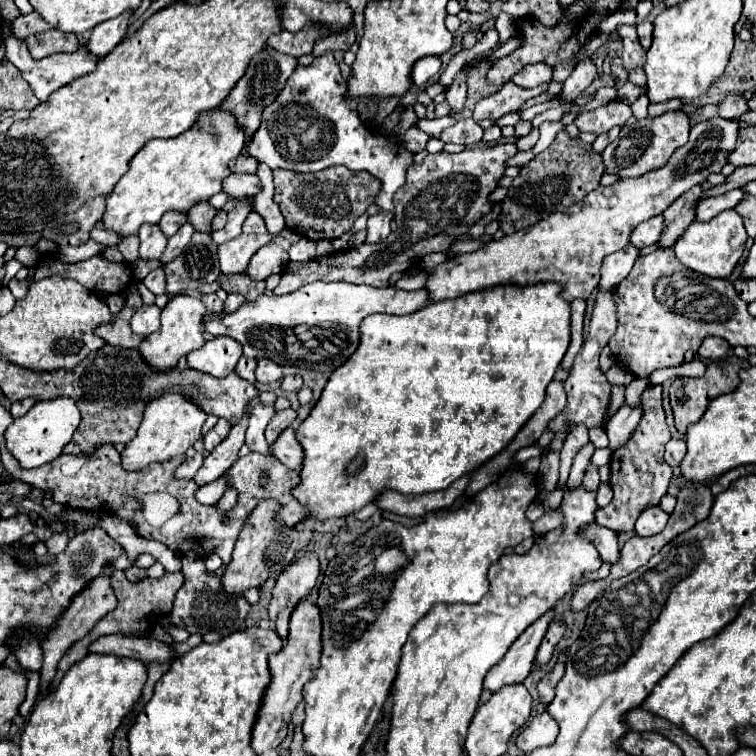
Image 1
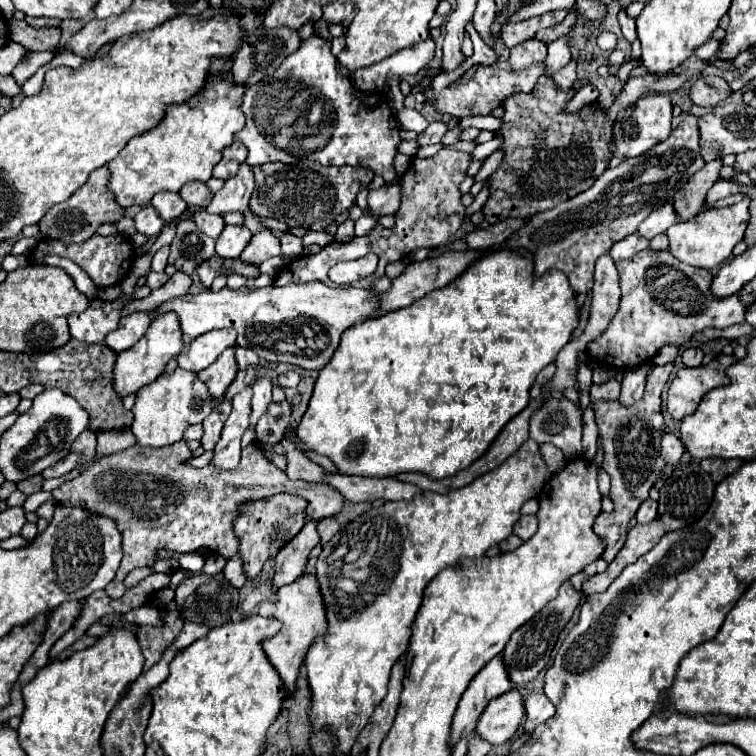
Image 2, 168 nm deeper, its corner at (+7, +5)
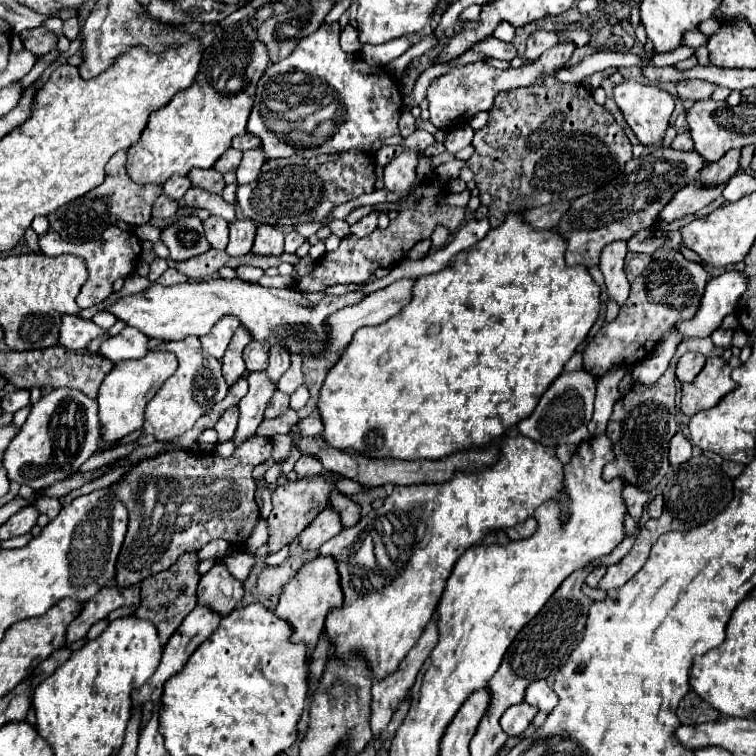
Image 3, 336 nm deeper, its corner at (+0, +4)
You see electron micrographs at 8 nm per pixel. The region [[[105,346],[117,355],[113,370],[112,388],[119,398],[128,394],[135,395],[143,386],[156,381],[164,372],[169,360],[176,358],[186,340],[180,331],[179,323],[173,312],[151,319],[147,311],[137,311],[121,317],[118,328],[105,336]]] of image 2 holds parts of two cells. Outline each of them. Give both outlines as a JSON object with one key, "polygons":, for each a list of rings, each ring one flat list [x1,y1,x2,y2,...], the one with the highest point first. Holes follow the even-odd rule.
{"polygons":[[[137,311,128,316,121,317,118,328,105,336,103,343,111,348,114,353,120,354,129,350,146,334,152,319,147,311]],[[173,312,162,315,159,319,152,319,144,337,129,350,117,354,112,378,112,388,116,395,121,399,128,394,135,395,143,386,156,381,164,372,168,361,179,355,184,343,186,340,183,339,177,317,173,315]]]}

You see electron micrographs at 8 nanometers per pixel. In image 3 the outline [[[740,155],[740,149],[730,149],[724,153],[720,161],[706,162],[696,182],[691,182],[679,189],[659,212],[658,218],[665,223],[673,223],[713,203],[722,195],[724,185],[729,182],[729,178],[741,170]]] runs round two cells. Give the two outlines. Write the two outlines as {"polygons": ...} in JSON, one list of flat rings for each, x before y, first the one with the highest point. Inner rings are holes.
{"polygons":[[[730,149,724,153,720,161,714,163,706,162,705,167,699,172,696,182,706,187,724,186,729,178,735,175,740,169,740,149]],[[691,182,675,193,671,201,659,212,658,218,665,223,673,223,685,216,693,215,718,199,723,189,724,186,706,187]]]}

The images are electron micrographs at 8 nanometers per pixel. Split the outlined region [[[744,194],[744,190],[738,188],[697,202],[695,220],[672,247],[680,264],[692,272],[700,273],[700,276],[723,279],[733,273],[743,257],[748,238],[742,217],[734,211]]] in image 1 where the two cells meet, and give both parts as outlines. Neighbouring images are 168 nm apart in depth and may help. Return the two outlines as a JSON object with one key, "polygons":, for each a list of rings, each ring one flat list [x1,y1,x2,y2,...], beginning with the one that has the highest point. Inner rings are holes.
{"polygons":[[[742,188,733,189,723,195,703,198,697,202,695,208,695,221,709,222,711,219,718,217,722,211,734,209,741,201,745,192]],[[729,209,722,211,718,217,709,222,693,221,679,237,672,247,680,264,685,265,692,272,700,273,700,276,712,278,728,278,733,273,736,265,743,257,745,242,747,241,747,231,745,230,742,217]]]}

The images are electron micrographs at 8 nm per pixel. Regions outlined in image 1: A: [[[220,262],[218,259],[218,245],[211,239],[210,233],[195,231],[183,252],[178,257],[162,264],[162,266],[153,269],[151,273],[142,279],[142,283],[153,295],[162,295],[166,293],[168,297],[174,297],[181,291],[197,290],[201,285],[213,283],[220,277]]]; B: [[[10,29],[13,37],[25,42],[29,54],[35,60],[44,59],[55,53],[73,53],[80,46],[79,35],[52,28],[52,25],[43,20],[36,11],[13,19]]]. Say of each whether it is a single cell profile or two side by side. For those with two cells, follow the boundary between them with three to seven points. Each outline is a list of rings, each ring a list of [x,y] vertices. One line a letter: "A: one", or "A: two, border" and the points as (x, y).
A: two, border (162, 265), (165, 279), (166, 292)
B: two, border (52, 28), (35, 35), (30, 35), (23, 41)

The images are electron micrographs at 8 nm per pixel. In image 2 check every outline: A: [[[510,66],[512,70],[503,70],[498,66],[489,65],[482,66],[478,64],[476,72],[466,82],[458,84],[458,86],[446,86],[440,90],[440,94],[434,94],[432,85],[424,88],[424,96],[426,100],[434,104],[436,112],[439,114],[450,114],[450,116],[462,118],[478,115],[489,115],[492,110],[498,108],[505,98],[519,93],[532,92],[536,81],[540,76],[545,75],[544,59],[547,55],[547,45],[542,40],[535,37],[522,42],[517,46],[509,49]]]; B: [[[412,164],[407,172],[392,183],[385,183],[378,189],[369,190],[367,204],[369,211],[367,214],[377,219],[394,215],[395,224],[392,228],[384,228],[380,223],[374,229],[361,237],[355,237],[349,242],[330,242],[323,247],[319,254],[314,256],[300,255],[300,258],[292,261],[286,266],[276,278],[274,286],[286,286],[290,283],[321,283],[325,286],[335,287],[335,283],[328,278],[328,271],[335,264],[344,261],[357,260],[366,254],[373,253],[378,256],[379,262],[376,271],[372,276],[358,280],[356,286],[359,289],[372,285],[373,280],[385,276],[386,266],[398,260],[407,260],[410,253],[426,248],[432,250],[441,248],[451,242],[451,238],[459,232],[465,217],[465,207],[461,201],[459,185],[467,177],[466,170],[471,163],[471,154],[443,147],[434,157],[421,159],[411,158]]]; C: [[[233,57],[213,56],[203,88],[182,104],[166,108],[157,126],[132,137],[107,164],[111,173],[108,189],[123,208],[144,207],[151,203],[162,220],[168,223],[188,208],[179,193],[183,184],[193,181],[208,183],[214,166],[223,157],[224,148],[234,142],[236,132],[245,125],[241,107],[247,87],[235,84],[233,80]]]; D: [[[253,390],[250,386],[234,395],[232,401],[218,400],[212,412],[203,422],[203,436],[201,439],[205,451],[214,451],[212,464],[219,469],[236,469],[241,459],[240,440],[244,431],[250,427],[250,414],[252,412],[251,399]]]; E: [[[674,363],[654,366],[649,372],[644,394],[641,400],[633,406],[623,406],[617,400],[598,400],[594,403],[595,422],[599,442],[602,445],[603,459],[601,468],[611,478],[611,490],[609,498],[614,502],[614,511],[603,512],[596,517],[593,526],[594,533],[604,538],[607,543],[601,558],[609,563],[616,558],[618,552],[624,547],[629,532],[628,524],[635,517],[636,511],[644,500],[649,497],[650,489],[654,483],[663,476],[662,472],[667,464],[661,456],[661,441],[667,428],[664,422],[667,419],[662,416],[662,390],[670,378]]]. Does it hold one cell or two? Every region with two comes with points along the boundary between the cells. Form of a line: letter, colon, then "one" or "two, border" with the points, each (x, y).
A: two, border (543, 63), (531, 63), (522, 69), (512, 70)
B: two, border (401, 177), (400, 204), (394, 214)
C: two, border (178, 192), (171, 190), (158, 191), (151, 198), (151, 202)
D: two, border (231, 401), (230, 413), (223, 423), (220, 437), (213, 447), (214, 450)
E: one

